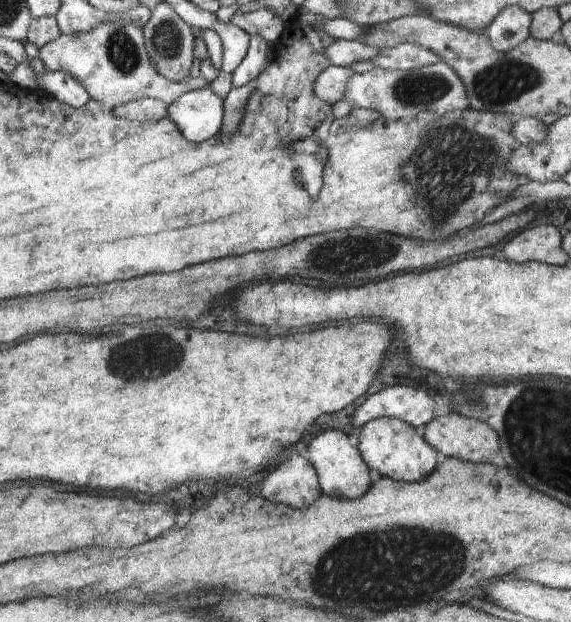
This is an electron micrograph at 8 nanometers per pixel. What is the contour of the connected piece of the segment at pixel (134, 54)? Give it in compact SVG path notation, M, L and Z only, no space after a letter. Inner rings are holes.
M118 18L112 23L100 23L90 33L61 34L39 50L38 58L48 71L64 71L72 75L82 83L92 100L112 108L138 99L157 99L168 106L184 93L210 87L210 82L201 75L181 82L160 75L146 51L143 29L136 23L124 25Z

